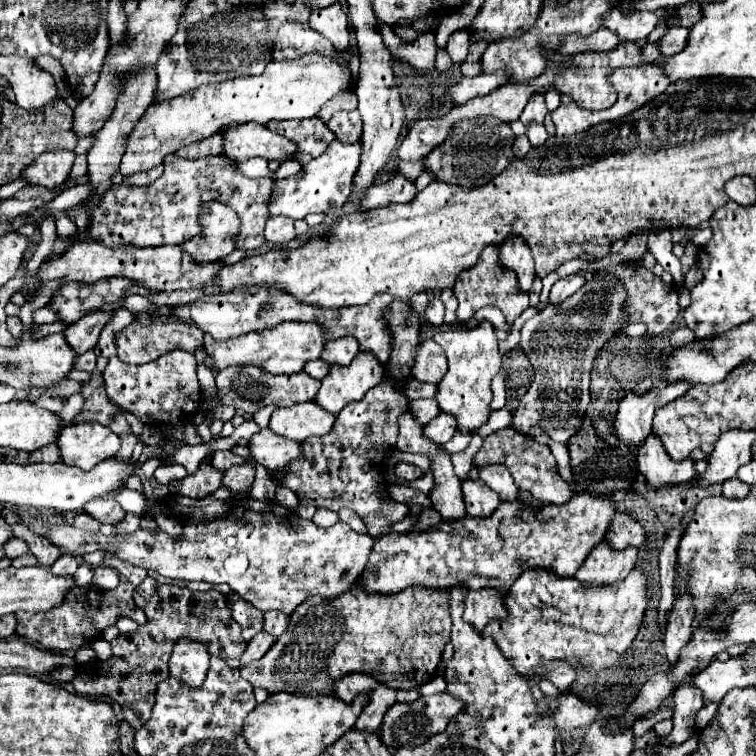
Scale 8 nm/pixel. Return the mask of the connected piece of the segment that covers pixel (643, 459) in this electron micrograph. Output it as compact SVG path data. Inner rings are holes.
M650 433L640 445L638 469L652 489L666 487L666 485L678 485L678 483L694 479L696 475L694 461L690 459L684 459L678 463L672 461L668 453L664 451L664 445L660 437L656 437L656 433Z

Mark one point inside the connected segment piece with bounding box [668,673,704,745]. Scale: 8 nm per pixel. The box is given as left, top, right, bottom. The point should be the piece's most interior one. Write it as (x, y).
(687, 700)

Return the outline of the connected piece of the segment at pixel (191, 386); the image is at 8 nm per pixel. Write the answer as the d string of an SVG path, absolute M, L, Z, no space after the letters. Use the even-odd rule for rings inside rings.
M172 351L148 365L126 365L118 357L112 357L102 377L106 383L108 397L128 412L134 413L144 423L154 419L156 423L174 425L182 419L192 419L194 411L200 407L200 381L196 377L196 359L192 353ZM188 399L190 413L186 413Z

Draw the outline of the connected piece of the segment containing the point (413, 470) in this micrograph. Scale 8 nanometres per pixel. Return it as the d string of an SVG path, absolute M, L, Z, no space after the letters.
M398 463L398 465L394 467L394 473L396 473L400 479L404 479L404 481L412 481L412 479L422 477L422 471L420 471L418 467L414 467L414 465L408 465L408 463Z

